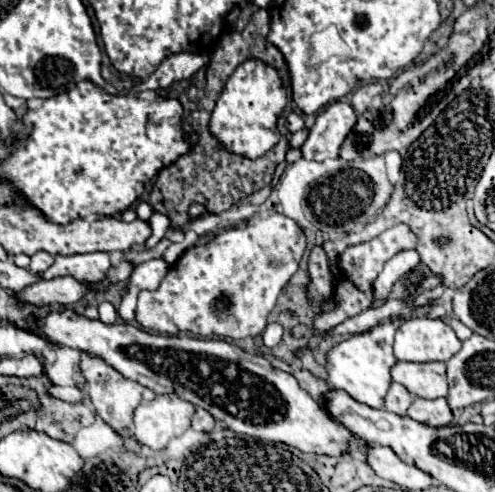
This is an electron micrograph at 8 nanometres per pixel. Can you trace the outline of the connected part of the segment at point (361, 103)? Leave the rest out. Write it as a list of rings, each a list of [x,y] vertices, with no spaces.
[[[366,83],[362,87],[358,87],[352,97],[350,97],[350,105],[356,109],[356,111],[362,111],[370,105],[372,97],[378,95],[378,83]]]

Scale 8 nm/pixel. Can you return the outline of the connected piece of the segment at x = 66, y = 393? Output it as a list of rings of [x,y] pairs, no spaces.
[[[50,385],[48,393],[56,399],[62,399],[62,401],[70,401],[70,403],[78,403],[84,399],[84,393],[78,389],[78,387],[56,387],[56,385]]]

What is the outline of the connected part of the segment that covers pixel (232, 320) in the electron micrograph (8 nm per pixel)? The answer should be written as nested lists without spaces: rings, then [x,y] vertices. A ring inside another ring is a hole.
[[[264,215],[256,217],[236,229],[226,229],[218,233],[204,245],[190,247],[178,263],[174,263],[154,291],[140,291],[138,293],[138,307],[136,307],[136,321],[148,329],[158,331],[162,335],[196,335],[196,337],[222,337],[222,339],[244,339],[256,337],[264,331],[268,323],[268,315],[276,305],[276,297],[280,295],[282,287],[288,279],[298,271],[298,263],[306,249],[306,235],[302,227],[280,215]]]

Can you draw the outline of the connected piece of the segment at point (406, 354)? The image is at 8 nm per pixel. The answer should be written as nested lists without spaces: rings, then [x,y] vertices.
[[[416,317],[396,331],[394,357],[398,361],[448,361],[460,345],[452,327],[442,319]]]

